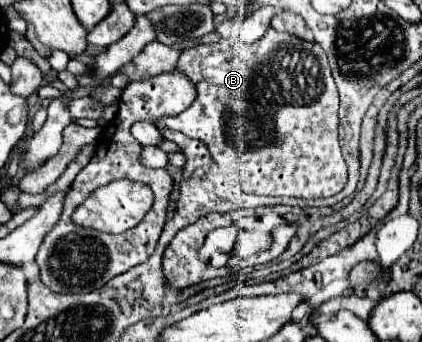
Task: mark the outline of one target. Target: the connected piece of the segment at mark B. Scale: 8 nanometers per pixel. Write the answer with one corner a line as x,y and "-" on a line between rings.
272,26
266,30
266,34
256,40
254,44
244,44
242,48
234,48
234,46
216,46
216,44
202,44
202,46
194,46
190,50
184,50
180,60
178,60
178,68
192,78
192,82
196,82
198,88
198,98
196,102
186,108
184,112
176,114
176,116
168,116
164,120
156,120
156,126
164,126
164,128
172,128
178,130
190,138
202,140
212,158
218,164
218,172
210,178
212,180
212,190
214,194
218,194
218,200
226,200
226,202
242,202
244,194
252,194
252,196
261,196
256,194
270,194
272,198
291,198
282,196
296,196
296,198
326,198
326,196
334,196
336,192
340,192
346,184
346,162
340,154
340,146
338,146
338,90
336,90
336,82
332,78
330,72
330,64
328,64
328,56
326,52
320,48
318,42
312,40
304,40
300,36
294,36
290,32
278,32

